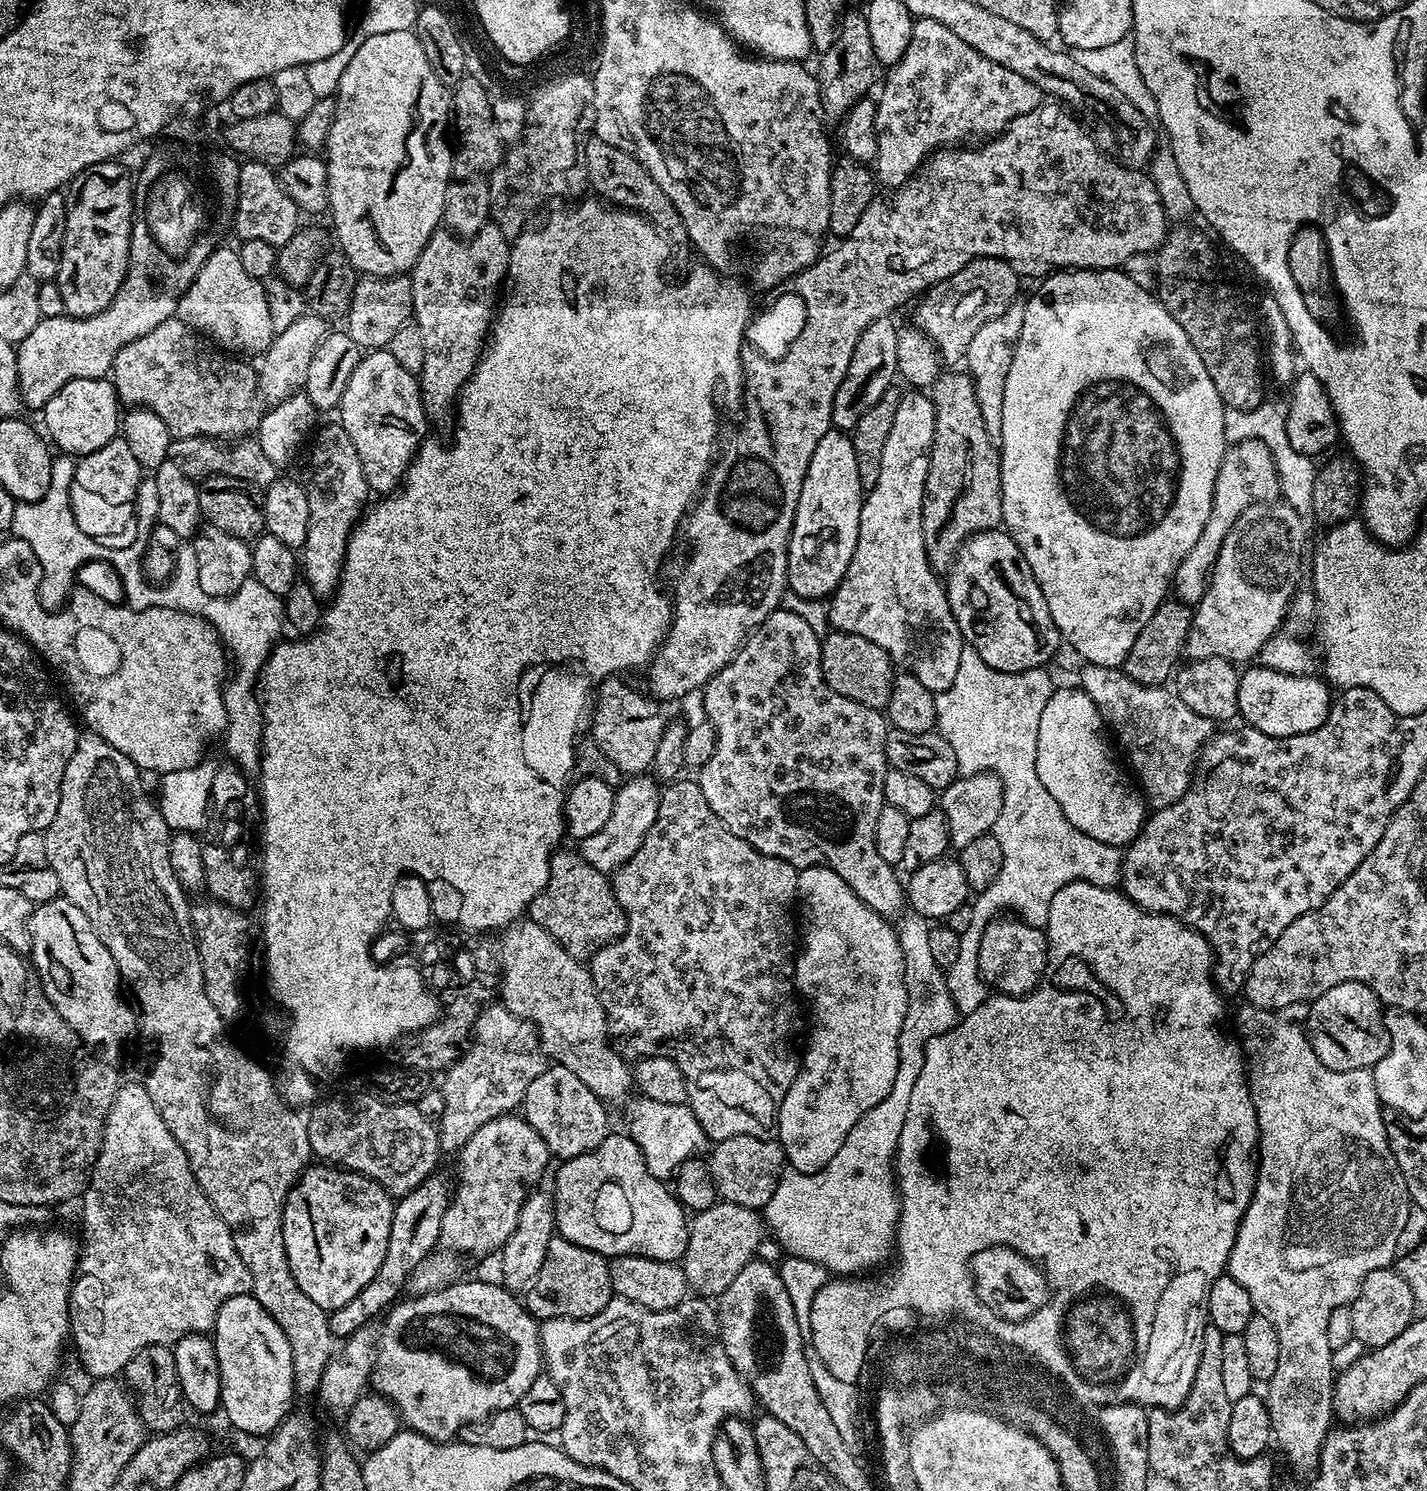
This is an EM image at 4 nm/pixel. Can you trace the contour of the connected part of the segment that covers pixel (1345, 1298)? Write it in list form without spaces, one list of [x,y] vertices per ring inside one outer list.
[[[1244,1006],[1244,1009],[1236,1016],[1237,1030],[1235,1029],[1235,1031],[1238,1033],[1238,1040],[1242,1045],[1246,1061],[1248,1089],[1254,1102],[1260,1135],[1258,1137],[1256,1190],[1252,1193],[1252,1201],[1240,1223],[1226,1272],[1227,1275],[1233,1276],[1238,1282],[1238,1286],[1242,1286],[1242,1290],[1246,1290],[1246,1294],[1250,1294],[1253,1313],[1267,1318],[1274,1325],[1274,1331],[1278,1333],[1278,1370],[1274,1370],[1274,1378],[1266,1381],[1266,1388],[1268,1388],[1266,1403],[1272,1423],[1272,1434],[1275,1443],[1277,1445],[1280,1443],[1280,1448],[1284,1451],[1289,1466],[1296,1472],[1312,1474],[1320,1465],[1320,1451],[1324,1445],[1324,1439],[1334,1427],[1332,1410],[1332,1386],[1334,1383],[1332,1356],[1334,1356],[1334,1349],[1326,1338],[1326,1326],[1330,1326],[1330,1316],[1334,1314],[1334,1310],[1349,1307],[1355,1300],[1360,1293],[1360,1287],[1366,1274],[1379,1268],[1387,1268],[1397,1259],[1396,1247],[1399,1246],[1400,1235],[1403,1234],[1404,1227],[1408,1224],[1410,1201],[1406,1178],[1402,1178],[1402,1170],[1398,1170],[1398,1162],[1390,1150],[1390,1142],[1384,1125],[1386,1112],[1378,1098],[1378,1090],[1374,1086],[1371,1071],[1363,1068],[1362,1070],[1335,1072],[1322,1066],[1318,1054],[1314,1054],[1314,1050],[1310,1046],[1308,1033],[1299,1023],[1295,1024],[1294,1021],[1287,1020],[1284,1016],[1287,1015],[1270,1008],[1253,1008],[1251,1006]]]

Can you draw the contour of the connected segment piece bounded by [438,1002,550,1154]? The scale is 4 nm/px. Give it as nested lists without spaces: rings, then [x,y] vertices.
[[[493,1002],[492,1005],[481,1007],[480,1015],[476,1018],[474,1035],[471,1037],[472,1049],[465,1051],[460,1059],[447,1069],[448,1085],[443,1085],[444,1112],[438,1121],[438,1133],[440,1136],[441,1153],[459,1153],[463,1146],[478,1130],[478,1126],[486,1126],[494,1118],[505,1114],[512,1114],[523,1105],[526,1086],[538,1078],[545,1068],[549,1067],[550,1061],[540,1045],[540,1036],[536,1033],[536,1027],[529,1020],[518,1018],[518,1014],[510,1014],[503,1004]]]

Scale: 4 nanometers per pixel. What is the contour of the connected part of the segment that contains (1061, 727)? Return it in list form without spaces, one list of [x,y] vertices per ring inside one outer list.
[[[1075,687],[1075,692],[1053,691],[1050,702],[1046,702],[1046,710],[1042,710],[1042,718],[1038,718],[1036,733],[1038,733],[1039,748],[1036,749],[1036,773],[1038,782],[1046,786],[1050,798],[1058,802],[1062,814],[1082,834],[1098,838],[1098,842],[1106,842],[1117,846],[1127,846],[1140,834],[1140,829],[1144,826],[1146,819],[1146,800],[1143,795],[1134,787],[1129,773],[1115,760],[1108,756],[1109,737],[1100,733],[1100,728],[1105,725],[1100,716],[1098,706],[1086,694],[1081,687]]]

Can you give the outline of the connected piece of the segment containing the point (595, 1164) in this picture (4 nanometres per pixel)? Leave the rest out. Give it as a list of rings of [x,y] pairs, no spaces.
[[[609,1134],[594,1150],[559,1165],[556,1172],[556,1230],[563,1239],[586,1250],[594,1250],[605,1258],[613,1256],[645,1256],[655,1260],[680,1262],[688,1241],[689,1217],[676,1199],[676,1193],[665,1181],[654,1178],[646,1166],[638,1146],[626,1134]]]

